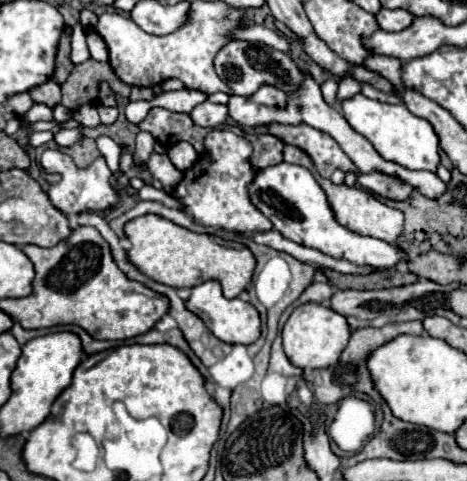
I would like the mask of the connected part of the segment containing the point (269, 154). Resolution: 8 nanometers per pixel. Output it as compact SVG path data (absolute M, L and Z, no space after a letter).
M271 134L259 136L257 140L257 160L251 160L257 168L267 168L283 160L283 142Z

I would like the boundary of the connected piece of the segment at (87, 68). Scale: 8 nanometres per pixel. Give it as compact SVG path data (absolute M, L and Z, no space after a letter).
M89 58L87 62L75 66L69 78L61 84L61 94L63 94L61 104L75 112L81 104L97 100L101 82L107 82L111 90L119 96L129 98L131 94L131 86L121 82L109 64L95 62Z

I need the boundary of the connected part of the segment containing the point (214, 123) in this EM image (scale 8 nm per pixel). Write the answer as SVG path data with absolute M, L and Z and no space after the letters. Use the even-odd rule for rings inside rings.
M205 100L203 104L199 104L199 106L193 108L191 118L199 126L217 128L217 126L225 124L225 120L227 120L227 106L223 106L223 104L211 104L209 100Z

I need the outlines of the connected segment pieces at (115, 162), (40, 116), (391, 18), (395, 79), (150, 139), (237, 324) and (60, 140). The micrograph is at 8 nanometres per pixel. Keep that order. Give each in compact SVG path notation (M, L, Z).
M99 136L97 138L97 148L99 152L105 156L112 174L117 173L119 170L119 156L121 156L121 148L109 138L109 136Z
M33 104L29 112L23 118L25 122L37 122L37 120L53 120L53 110L47 104Z
M383 8L375 18L377 18L379 26L387 32L401 32L401 30L409 28L415 20L415 16L409 10L403 10L403 8L399 8L399 10Z
M373 54L369 60L367 60L367 66L375 72L379 72L381 76L385 76L387 80L391 80L391 84L395 86L395 90L399 92L401 86L401 66L403 62L399 58L393 58L393 56L383 56L383 54Z
M139 132L137 134L137 148L135 148L135 160L145 162L149 158L149 154L153 152L155 146L155 136L149 132Z
M209 280L195 286L191 296L187 298L187 308L195 312L207 324L207 328L223 342L247 346L247 344L253 344L261 336L261 320L259 320L257 308L241 298L231 298L231 300L225 298L221 292L221 284L217 280Z
M59 130L57 134L55 134L55 142L59 144L59 146L71 146L75 140L79 140L81 138L81 134L79 134L79 130Z

